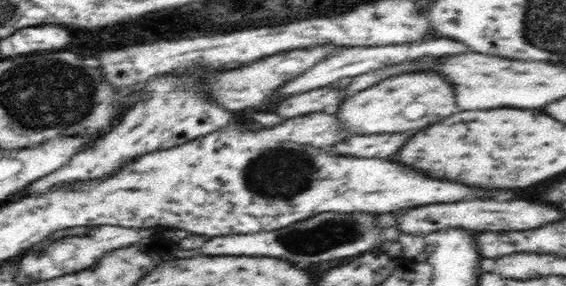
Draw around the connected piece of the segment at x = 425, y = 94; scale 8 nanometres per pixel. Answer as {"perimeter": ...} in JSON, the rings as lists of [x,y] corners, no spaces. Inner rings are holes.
{"perimeter":[[[406,73],[384,79],[340,104],[337,119],[350,136],[400,134],[420,131],[430,123],[456,113],[454,87],[436,73]]]}

